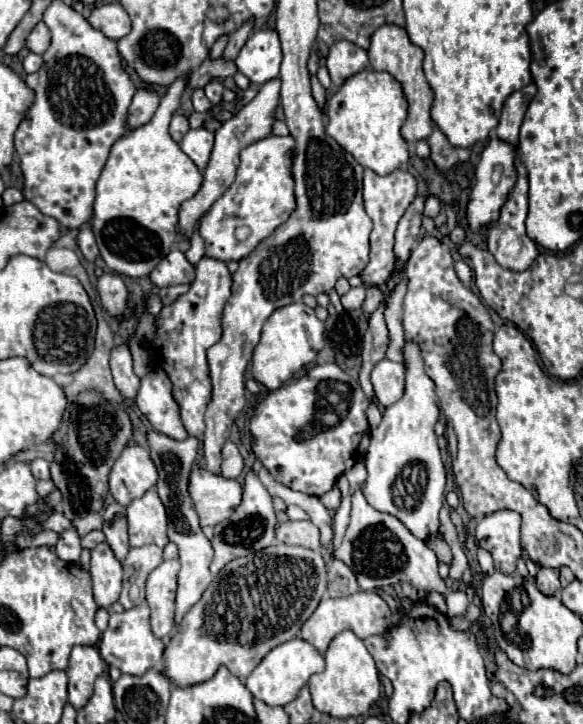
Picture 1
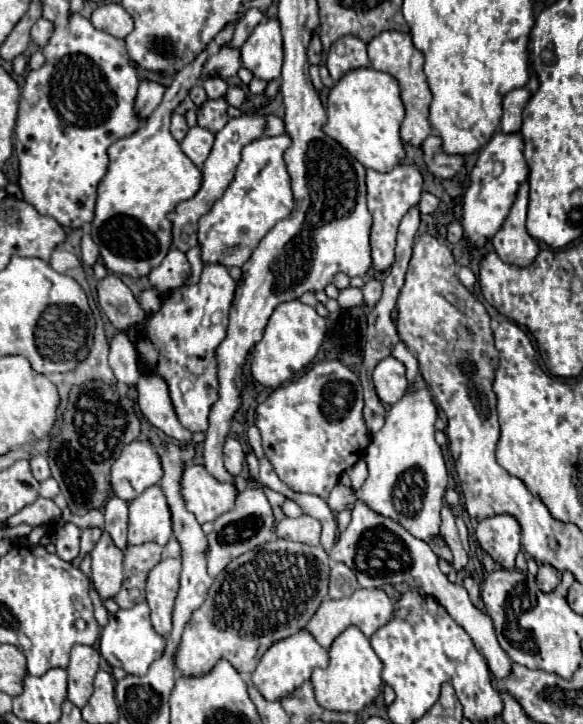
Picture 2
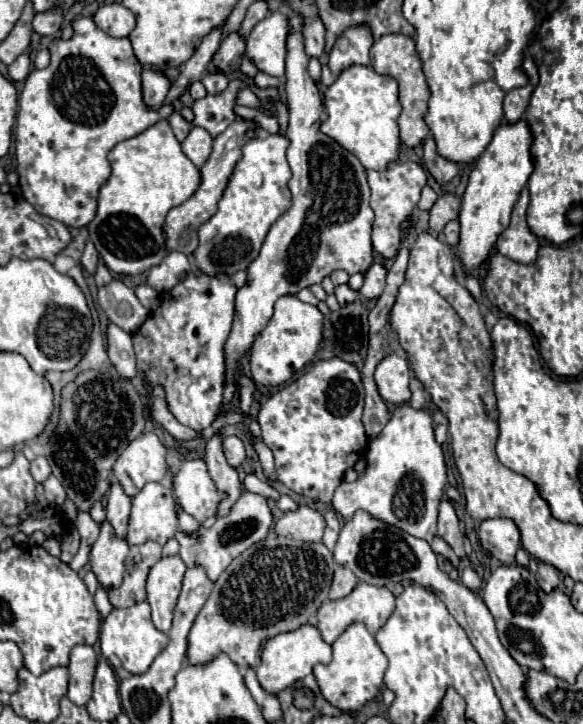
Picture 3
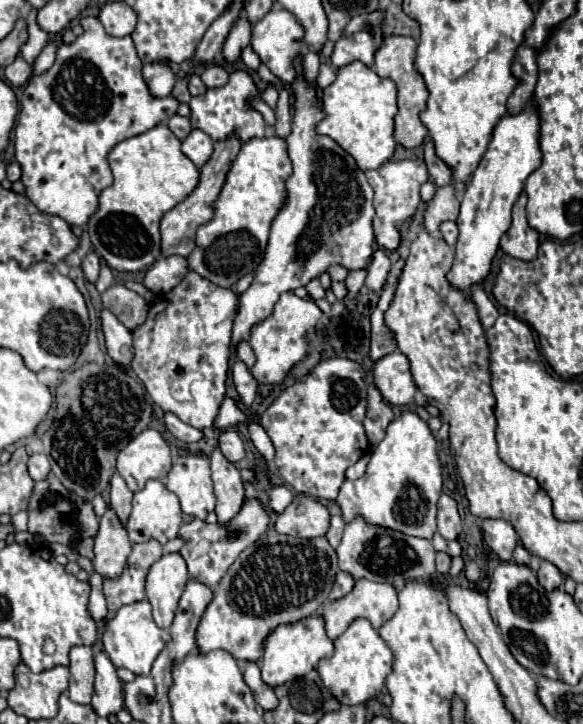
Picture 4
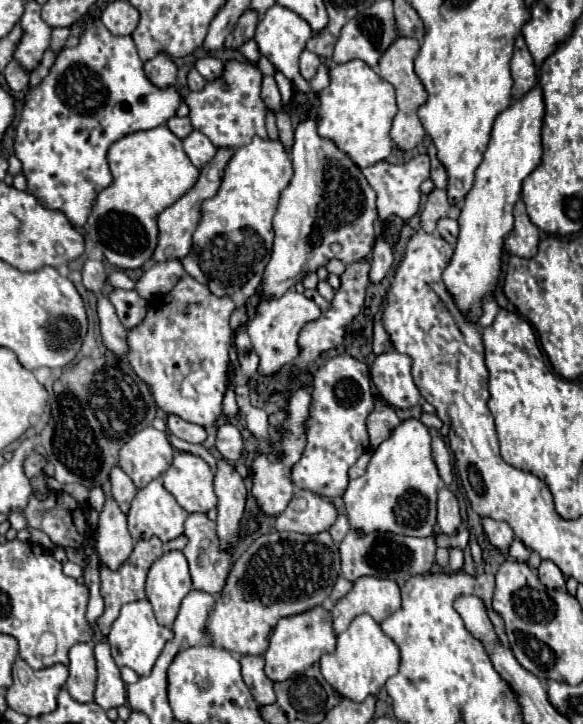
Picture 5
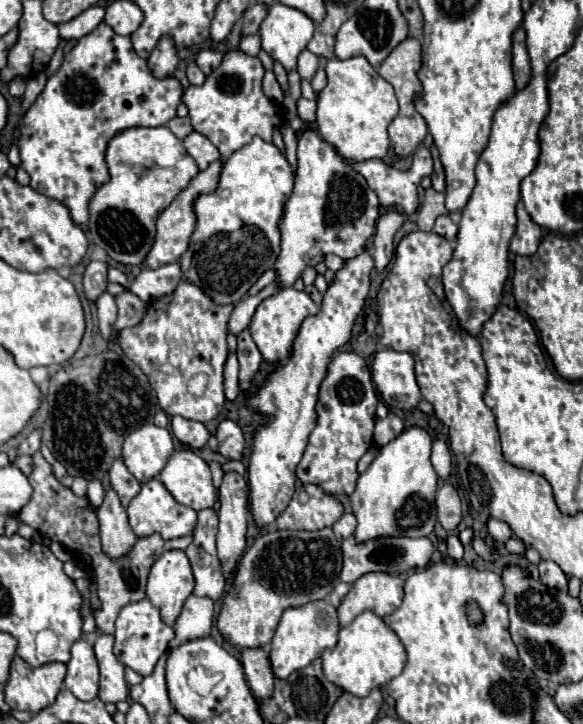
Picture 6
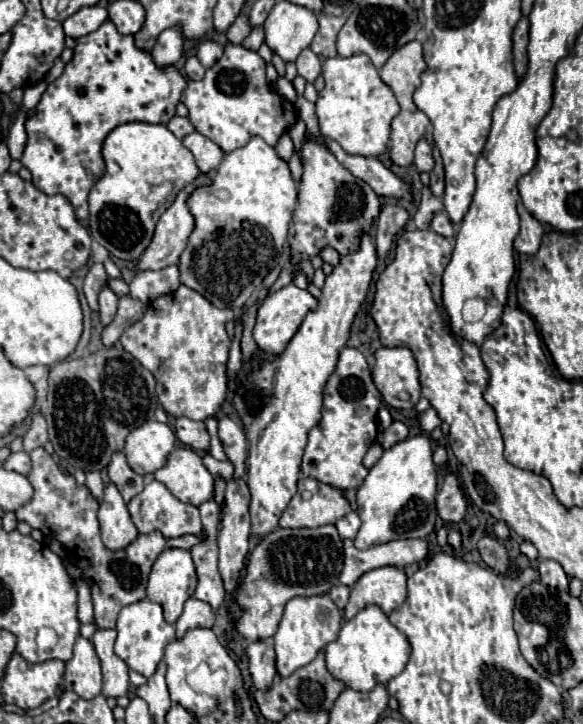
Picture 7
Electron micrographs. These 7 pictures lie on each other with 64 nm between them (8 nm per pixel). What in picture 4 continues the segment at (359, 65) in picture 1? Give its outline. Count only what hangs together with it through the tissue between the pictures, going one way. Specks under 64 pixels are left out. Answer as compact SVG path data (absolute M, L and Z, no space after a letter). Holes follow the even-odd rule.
M372 12L372 14L354 16L348 22L344 36L336 42L332 58L330 58L336 70L356 60L366 66L374 62L374 52L382 44L380 16L382 12Z

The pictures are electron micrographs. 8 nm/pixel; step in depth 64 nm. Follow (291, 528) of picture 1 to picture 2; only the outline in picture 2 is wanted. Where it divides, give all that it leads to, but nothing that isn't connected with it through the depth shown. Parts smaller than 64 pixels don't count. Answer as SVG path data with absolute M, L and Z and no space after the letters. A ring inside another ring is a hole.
M302 514L300 518L284 518L276 524L276 536L310 546L320 544L320 522Z

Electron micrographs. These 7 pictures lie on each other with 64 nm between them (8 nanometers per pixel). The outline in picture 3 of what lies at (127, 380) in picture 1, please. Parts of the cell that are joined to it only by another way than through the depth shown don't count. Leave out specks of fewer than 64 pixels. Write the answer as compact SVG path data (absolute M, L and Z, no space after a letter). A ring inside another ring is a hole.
M116 324L108 326L108 358L120 378L132 380L136 378L136 356L132 348L132 336L118 328Z

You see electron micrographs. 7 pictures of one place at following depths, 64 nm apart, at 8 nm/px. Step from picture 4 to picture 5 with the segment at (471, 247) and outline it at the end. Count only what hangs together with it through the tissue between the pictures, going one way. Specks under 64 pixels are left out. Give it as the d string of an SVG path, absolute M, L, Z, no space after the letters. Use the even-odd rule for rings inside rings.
M532 88L524 98L512 102L502 114L498 114L490 144L484 152L484 160L476 170L474 184L464 198L462 212L458 218L460 234L450 266L442 278L448 292L456 298L458 308L474 322L478 322L482 310L480 300L490 296L500 276L500 256L504 240L514 226L514 204L522 192L522 180L540 164L542 144L540 126L544 118L544 100L540 88Z

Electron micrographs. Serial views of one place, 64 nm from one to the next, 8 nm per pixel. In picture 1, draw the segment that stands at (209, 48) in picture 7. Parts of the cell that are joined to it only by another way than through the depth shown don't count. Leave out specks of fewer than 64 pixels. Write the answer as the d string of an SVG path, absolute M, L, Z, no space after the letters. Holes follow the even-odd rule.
M210 82L204 90L206 90L208 100L210 100L214 106L218 106L218 104L222 102L222 92L224 92L224 86L222 86L220 82Z

